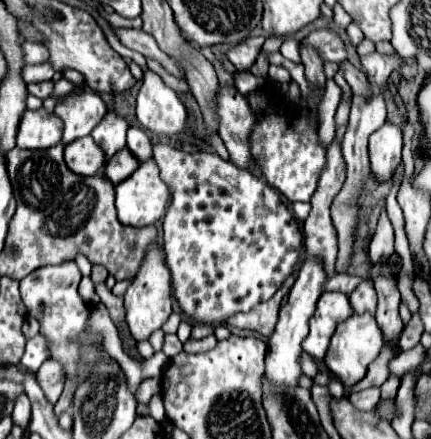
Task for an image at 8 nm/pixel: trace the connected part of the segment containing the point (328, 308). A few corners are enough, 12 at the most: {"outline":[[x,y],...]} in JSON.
{"outline":[[323,292],[301,342],[323,360],[339,322],[353,314],[341,292]]}

